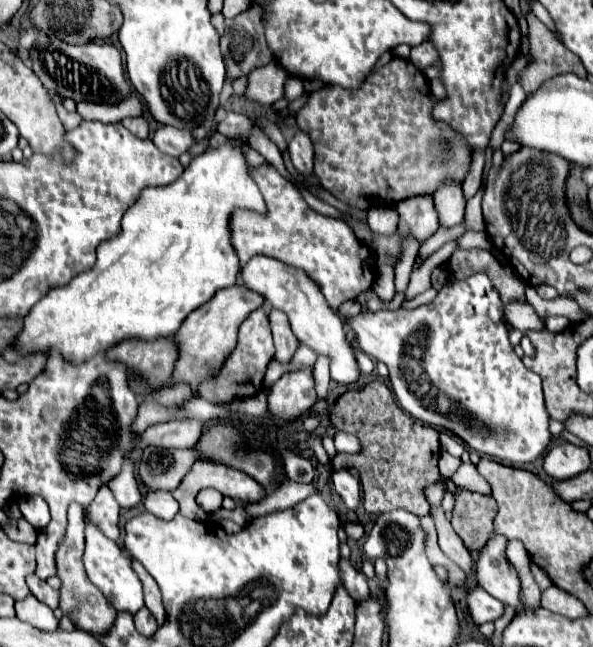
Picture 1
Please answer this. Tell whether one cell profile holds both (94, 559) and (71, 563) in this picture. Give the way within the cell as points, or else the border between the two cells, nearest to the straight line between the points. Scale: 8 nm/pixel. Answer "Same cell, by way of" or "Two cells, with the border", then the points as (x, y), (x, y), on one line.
Two cells, with the border (86, 524), (84, 536), (86, 545), (82, 560), (87, 577), (108, 599), (108, 602), (118, 613)

